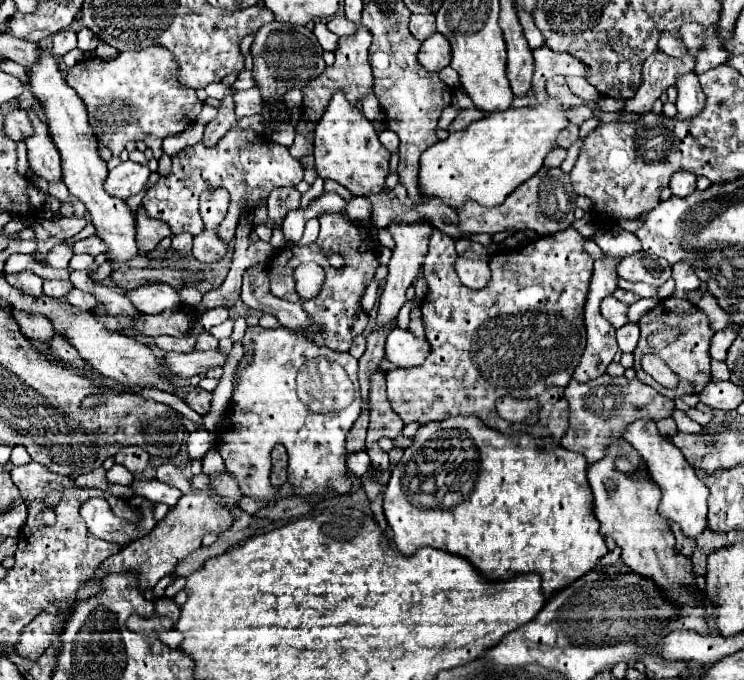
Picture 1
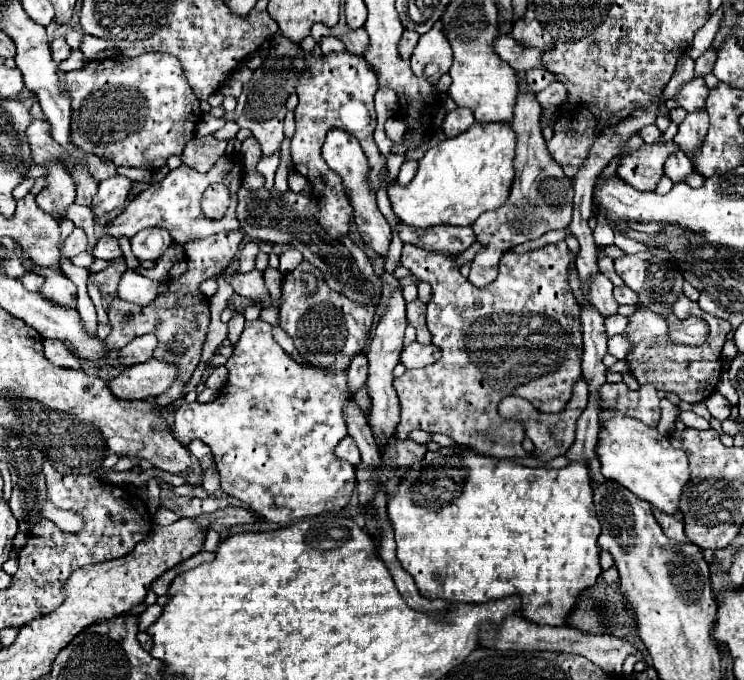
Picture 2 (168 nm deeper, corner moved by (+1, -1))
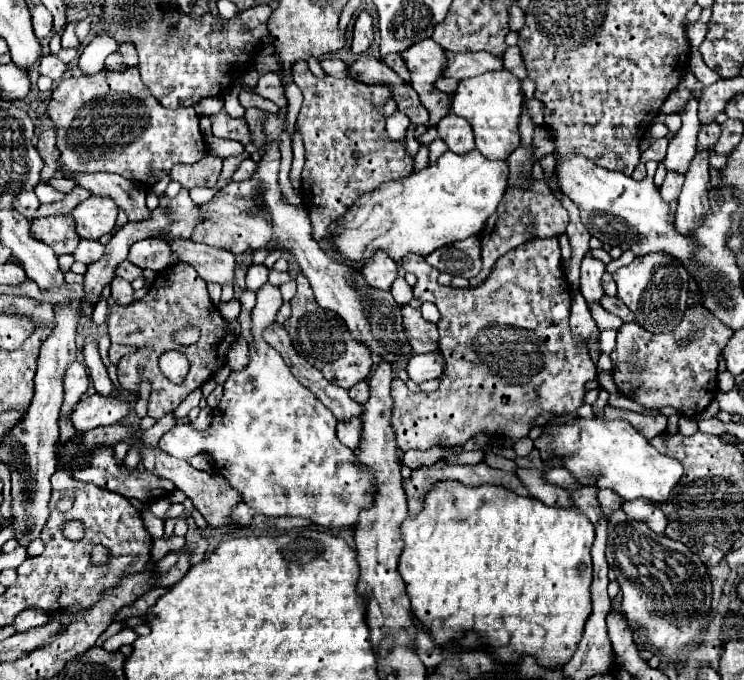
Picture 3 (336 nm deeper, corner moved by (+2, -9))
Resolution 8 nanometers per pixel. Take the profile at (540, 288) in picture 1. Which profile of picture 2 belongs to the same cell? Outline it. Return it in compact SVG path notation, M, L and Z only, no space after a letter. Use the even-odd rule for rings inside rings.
M559 241L559 243L549 243L541 249L533 249L533 251L527 251L527 253L503 253L501 261L499 261L499 275L497 279L487 285L487 287L473 287L455 267L453 267L453 259L447 257L445 253L429 253L425 249L419 249L415 245L405 245L403 247L403 255L401 255L401 265L407 267L419 281L425 281L433 287L433 299L431 303L427 305L427 327L433 335L433 343L441 349L441 359L439 363L431 365L431 367L425 367L425 369L411 369L411 371L405 371L401 377L395 379L395 391L401 399L401 423L399 423L399 429L397 429L397 439L407 439L411 431L415 429L423 429L427 433L443 433L443 435L449 435L451 439L455 439L455 443L459 445L465 445L465 447L471 447L475 449L477 453L487 453L487 455L493 455L493 457L531 457L523 447L521 447L521 441L525 437L525 429L521 423L509 423L507 419L503 419L499 413L497 413L497 407L501 403L503 397L509 397L509 395L515 395L515 397L521 397L521 399L527 399L537 411L541 413L559 413L565 409L567 401L571 399L571 393L573 393L573 385L583 377L581 373L581 359L583 359L583 341L581 341L581 307L577 305L575 297L573 297L573 291L569 287L569 281L567 281L567 269L569 269L569 263L575 259L575 255L569 251L569 247L565 245L565 241Z

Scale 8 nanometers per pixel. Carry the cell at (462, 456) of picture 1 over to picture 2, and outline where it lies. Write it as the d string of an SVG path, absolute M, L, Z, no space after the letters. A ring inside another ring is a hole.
M441 447L439 451L429 451L419 465L413 465L413 469L405 475L401 481L397 493L387 503L387 515L395 531L397 541L397 559L401 561L403 569L415 579L419 593L427 599L453 599L453 603L473 603L481 605L487 601L497 601L505 597L517 595L521 599L521 615L527 617L527 621L535 621L539 625L565 625L567 615L577 605L577 599L581 593L597 583L597 577L601 575L599 565L599 547L597 537L601 533L601 523L595 515L593 505L593 487L589 479L589 471L581 463L569 463L565 469L527 469L523 465L517 465L513 461L499 461L493 457L483 457L473 451L467 451L461 455L461 449L455 447Z

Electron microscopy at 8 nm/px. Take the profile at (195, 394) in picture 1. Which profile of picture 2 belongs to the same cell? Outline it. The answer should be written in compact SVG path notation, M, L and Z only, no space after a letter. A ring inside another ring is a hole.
M255 319L255 321L245 321L245 331L239 339L239 343L235 345L233 349L233 355L227 359L225 367L229 369L229 381L227 385L219 391L217 399L215 401L209 401L209 403L181 403L181 407L177 409L175 413L175 427L173 427L173 435L177 437L177 441L181 445L189 445L193 439L199 439L203 441L205 445L211 447L211 453L215 457L215 465L217 465L217 471L219 471L219 477L221 477L221 489L231 495L231 497L237 497L241 499L243 503L247 503L255 513L263 515L267 521L273 521L273 523L279 523L279 525L285 525L293 519L303 519L303 517L313 517L313 515L319 515L319 513L327 513L327 511L341 511L349 499L351 499L351 493L355 489L355 467L347 461L341 461L339 457L335 457L335 447L337 443L347 435L347 425L345 425L345 417L343 417L343 407L347 403L347 375L345 373L331 373L327 369L321 369L321 367L303 367L299 363L293 361L291 355L287 355L281 345L277 345L277 341L273 339L273 333L271 333L271 325L261 321L261 319Z

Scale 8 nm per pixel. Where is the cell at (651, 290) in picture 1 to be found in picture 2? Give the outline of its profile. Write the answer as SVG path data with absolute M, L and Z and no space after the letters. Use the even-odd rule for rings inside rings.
M609 257L599 259L599 271L601 271L603 275L607 275L607 277L613 281L613 285L623 285L621 277L619 277L619 275L615 273L615 269L613 269L613 259L609 259Z

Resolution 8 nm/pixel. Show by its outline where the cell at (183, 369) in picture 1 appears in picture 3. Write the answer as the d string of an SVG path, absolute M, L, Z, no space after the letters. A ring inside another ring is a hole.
M94 393L76 403L72 411L72 423L76 431L88 431L100 425L112 425L128 417L132 401L124 393L112 393L108 397Z

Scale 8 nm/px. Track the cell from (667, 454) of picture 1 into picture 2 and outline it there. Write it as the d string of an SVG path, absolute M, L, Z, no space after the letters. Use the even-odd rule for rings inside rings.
M605 409L599 415L599 423L603 427L599 431L595 453L599 457L603 477L623 485L653 507L679 517L677 507L681 489L689 481L685 451L673 449L667 437L663 437L657 429L643 425L643 421L635 421L623 413L611 413L611 409Z

